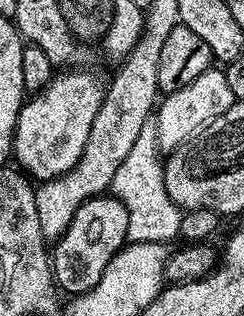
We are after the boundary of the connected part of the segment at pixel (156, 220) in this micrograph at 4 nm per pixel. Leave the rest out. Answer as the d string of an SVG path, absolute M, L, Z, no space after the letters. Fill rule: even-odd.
M150 119L143 123L135 144L131 146L131 152L123 159L119 171L115 171L111 193L121 200L123 207L127 207L130 234L143 235L147 241L172 243L178 240L183 210L165 196L165 163L157 138L156 120Z

